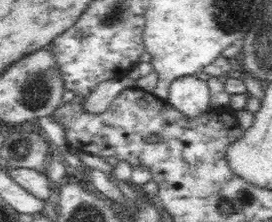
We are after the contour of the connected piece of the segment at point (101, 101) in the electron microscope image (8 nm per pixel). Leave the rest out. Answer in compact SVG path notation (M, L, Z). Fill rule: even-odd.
M127 76L119 79L101 82L96 90L93 90L85 100L85 113L89 114L102 114L107 111L109 104L126 89L135 89L137 81L128 78Z

